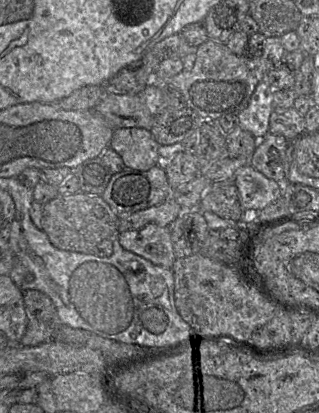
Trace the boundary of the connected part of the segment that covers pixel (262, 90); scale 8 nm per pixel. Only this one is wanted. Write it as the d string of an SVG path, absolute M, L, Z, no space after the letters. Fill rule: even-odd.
M262 80L250 97L247 106L238 114L238 125L257 140L269 133L269 119L273 111L273 90Z

